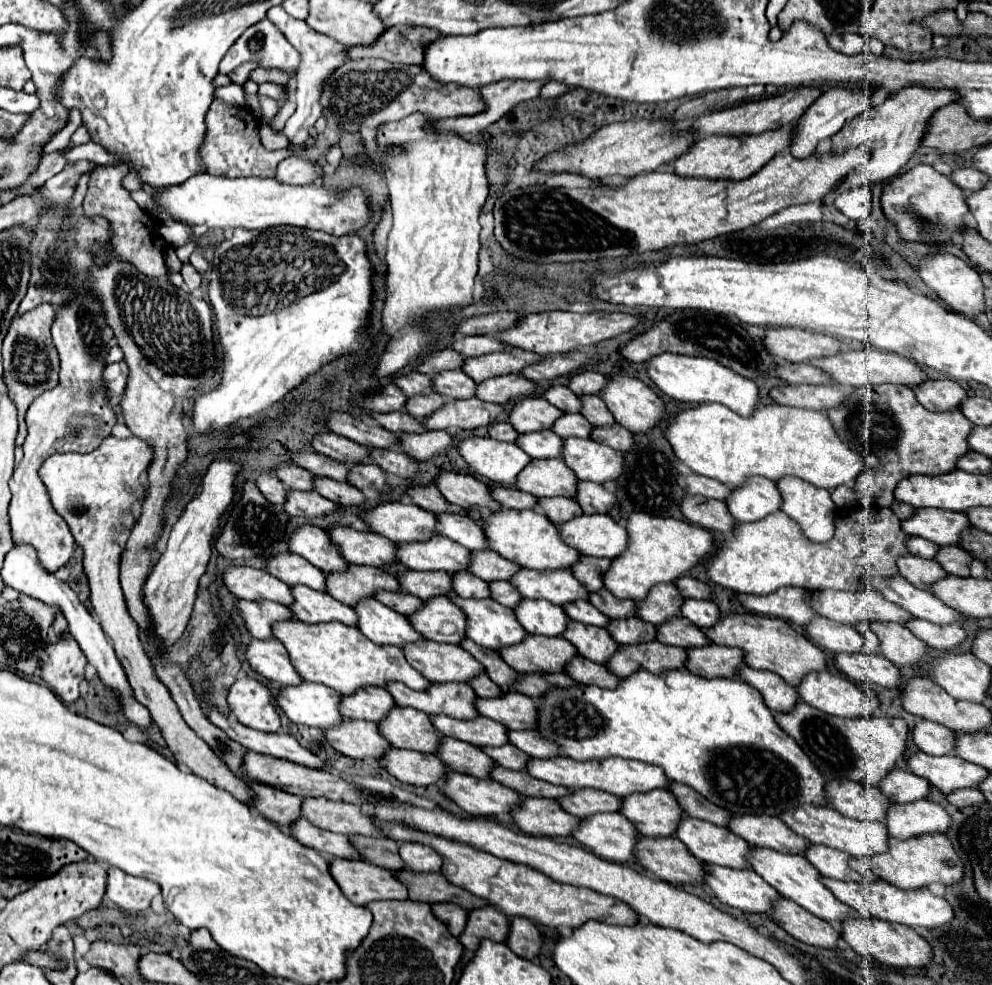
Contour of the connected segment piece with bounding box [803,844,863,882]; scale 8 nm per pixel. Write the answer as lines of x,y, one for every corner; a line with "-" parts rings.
809,844
809,848
805,848
803,856
821,872
821,876
827,878
835,878
835,880
855,880
861,882
863,876
857,874
853,868
849,868
849,856
841,850
835,848
827,848
821,844

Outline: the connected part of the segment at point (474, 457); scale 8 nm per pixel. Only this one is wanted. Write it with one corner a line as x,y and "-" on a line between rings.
489,436
463,438
457,444
457,450
473,472
503,486
515,484
517,474
531,462
531,458
521,452
517,444
499,442

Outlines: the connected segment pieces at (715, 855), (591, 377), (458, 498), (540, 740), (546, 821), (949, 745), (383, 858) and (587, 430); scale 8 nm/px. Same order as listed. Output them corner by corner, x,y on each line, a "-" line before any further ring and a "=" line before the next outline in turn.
685,816
677,824
675,836
701,862
729,868
749,868
747,854
751,848
743,838
735,836
729,828
713,826
711,822
701,822
697,818
=
581,370
581,374
573,374
569,380
569,390
573,390
577,396
581,394
599,394
605,386
605,376
593,370
=
443,470
435,478
435,486
451,504
457,504
465,510
469,510
469,508
487,510
487,512
501,510
501,504
489,496
487,486
481,480
477,480
475,476
=
509,730
509,744
525,750
533,758
553,758
559,756
559,746
537,734
537,730
=
525,798
521,810
513,810
511,816
517,828
531,836
571,836
579,824
579,818
561,810
555,800
541,798
=
919,720
911,730
911,734
917,748
925,754
931,754
931,756
955,754
955,734
937,722
=
351,836
353,846
371,862
381,868
389,868
391,872
403,870
405,864
401,862
397,842
391,838
363,838
363,836
=
565,412
559,418
559,422
553,424
551,428
561,438
569,438
569,436
589,438
589,434
591,434
591,424
581,414
569,414
569,412

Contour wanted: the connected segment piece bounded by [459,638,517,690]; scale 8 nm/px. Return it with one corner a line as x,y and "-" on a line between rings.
461,638
459,642
461,648
465,648
477,662
481,662
481,666
485,666
487,670
487,676
497,684
501,686
503,690
509,690
513,686
513,682
517,680
517,674
513,668
509,668
501,656
495,652
495,650
485,650
483,646
477,646
473,640
469,638

